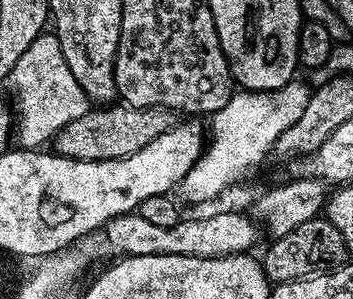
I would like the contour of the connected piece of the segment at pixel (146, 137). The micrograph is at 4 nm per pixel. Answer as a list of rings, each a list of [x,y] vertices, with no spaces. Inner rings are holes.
[[[112,103],[107,107],[92,107],[86,115],[66,123],[54,138],[55,152],[61,157],[72,157],[75,161],[105,161],[122,159],[134,155],[146,147],[146,143],[158,139],[167,129],[177,124],[178,117],[171,109],[158,107],[134,107],[123,103]]]

